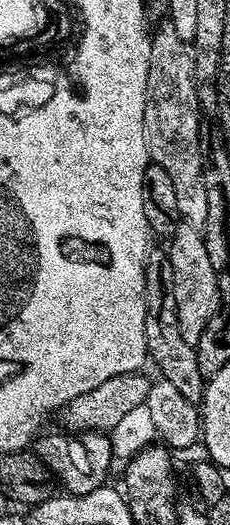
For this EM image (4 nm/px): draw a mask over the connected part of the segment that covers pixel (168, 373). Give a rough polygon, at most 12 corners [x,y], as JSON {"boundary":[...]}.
{"boundary":[[169,252],[145,256],[145,349],[160,378],[202,402],[197,347],[179,329]]}

